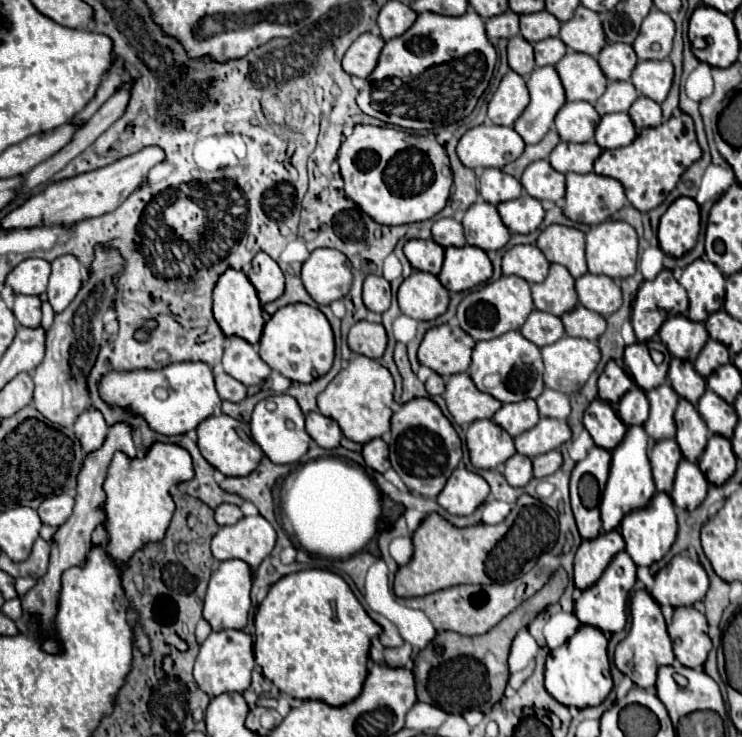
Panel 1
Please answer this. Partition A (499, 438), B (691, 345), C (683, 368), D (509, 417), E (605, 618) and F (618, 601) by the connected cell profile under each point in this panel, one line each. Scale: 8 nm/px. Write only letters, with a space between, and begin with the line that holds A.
A
B
C
D
E F

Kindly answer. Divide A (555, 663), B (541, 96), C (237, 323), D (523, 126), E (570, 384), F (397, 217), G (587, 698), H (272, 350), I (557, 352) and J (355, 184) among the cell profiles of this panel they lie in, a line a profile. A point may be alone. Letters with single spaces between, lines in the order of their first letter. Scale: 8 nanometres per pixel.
A G
B D
C
E I
F J
H

